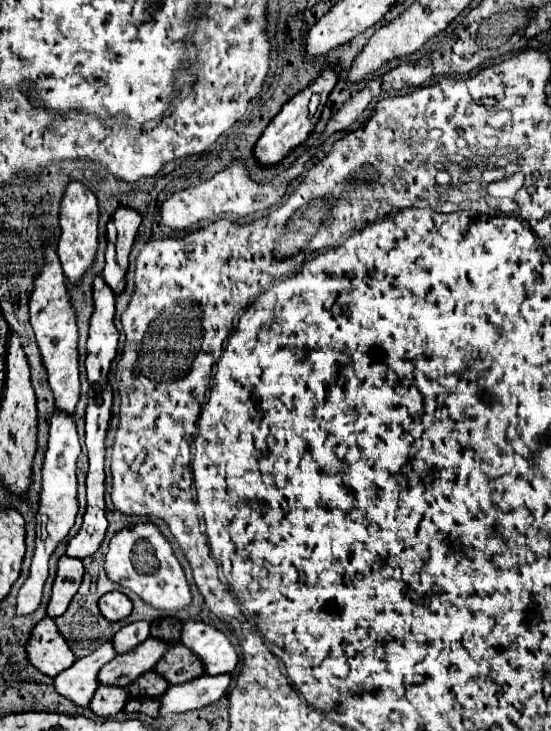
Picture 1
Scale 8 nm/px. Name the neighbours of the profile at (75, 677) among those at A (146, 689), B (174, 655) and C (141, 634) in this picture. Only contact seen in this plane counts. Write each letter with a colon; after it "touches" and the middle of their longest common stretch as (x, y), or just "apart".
A: apart
B: apart
C: touches (113, 648)

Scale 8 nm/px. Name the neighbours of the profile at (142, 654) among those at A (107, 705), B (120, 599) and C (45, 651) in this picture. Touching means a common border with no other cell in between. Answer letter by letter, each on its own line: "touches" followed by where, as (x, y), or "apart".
A: touches (113, 686)
B: apart
C: apart

